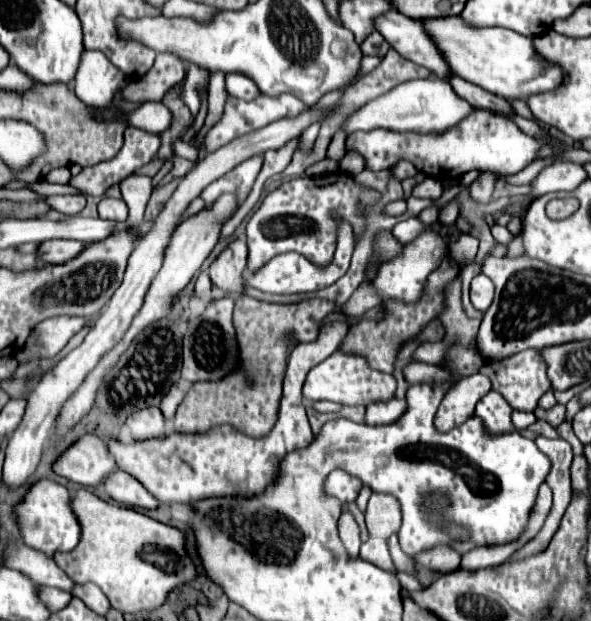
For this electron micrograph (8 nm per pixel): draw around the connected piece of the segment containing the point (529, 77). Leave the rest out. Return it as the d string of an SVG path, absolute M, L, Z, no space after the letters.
M459 16L433 18L425 20L423 24L433 36L433 40L437 40L441 52L445 52L445 60L457 76L505 100L519 100L519 98L527 100L533 94L551 92L553 88L559 88L565 80L565 72L561 66L543 60L535 52L533 40L513 30L469 28Z

